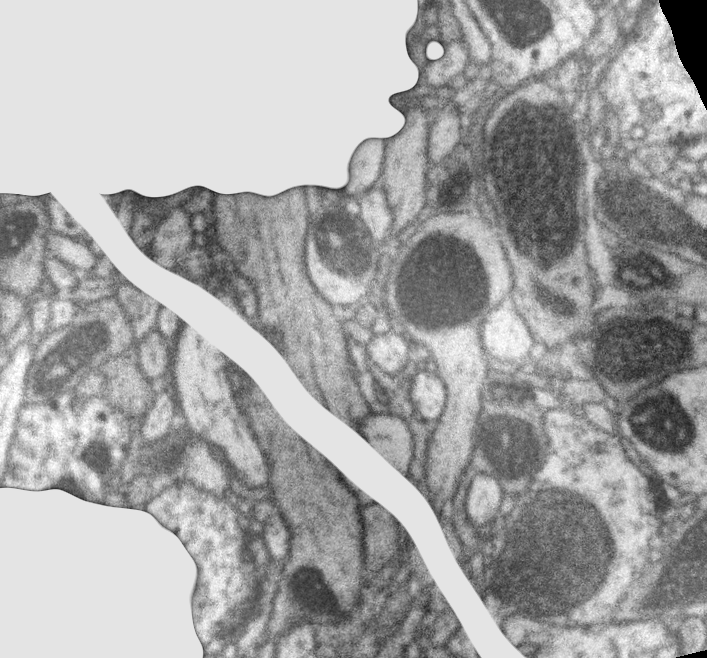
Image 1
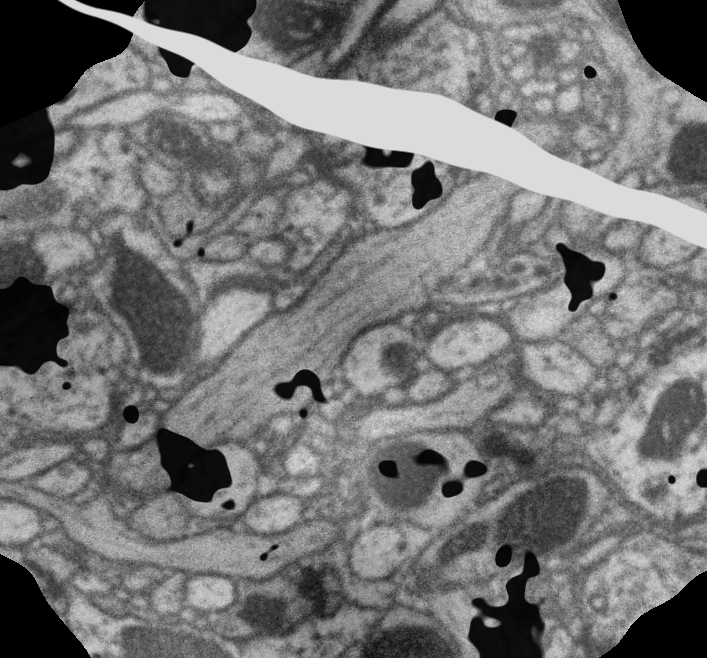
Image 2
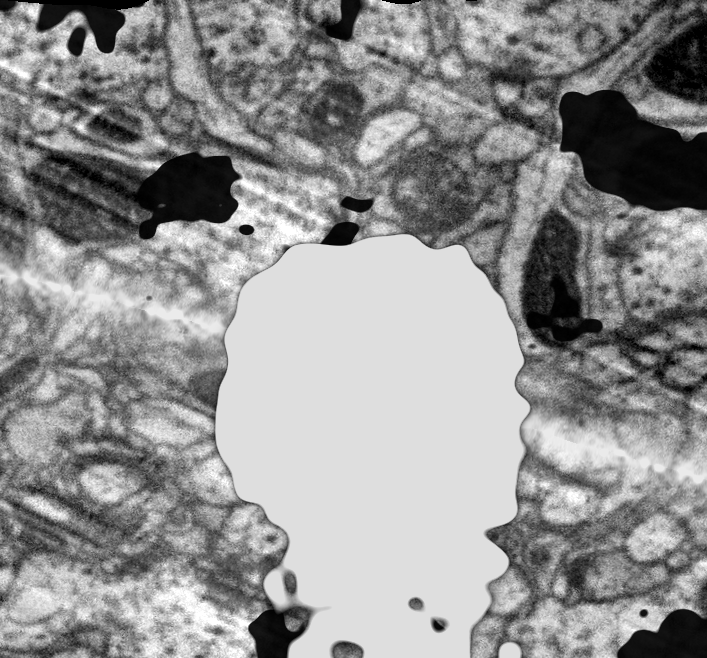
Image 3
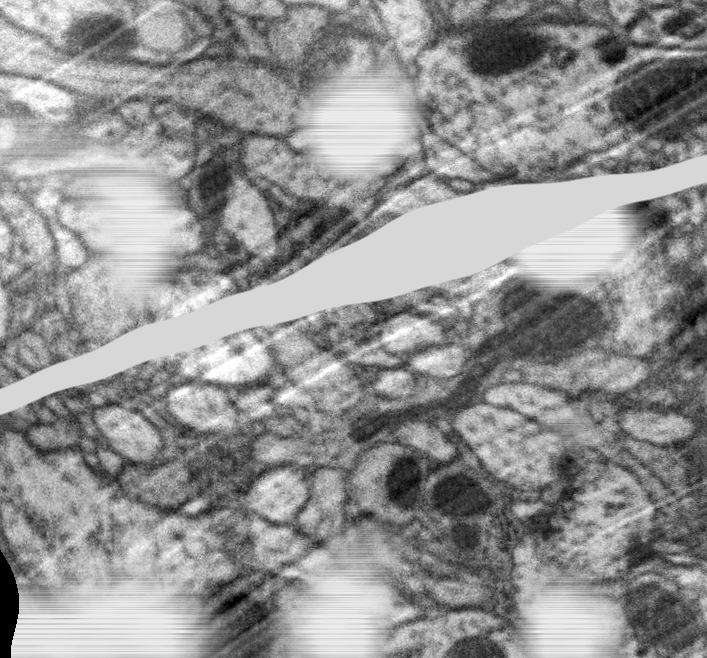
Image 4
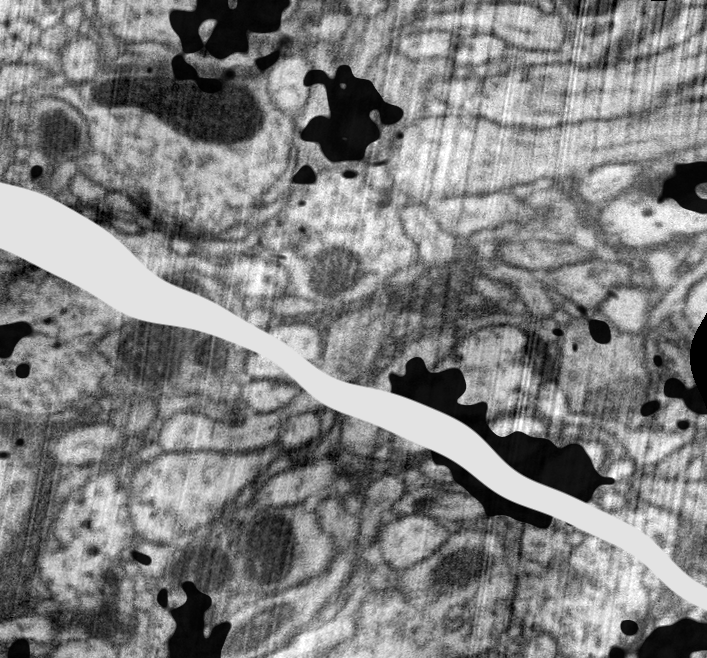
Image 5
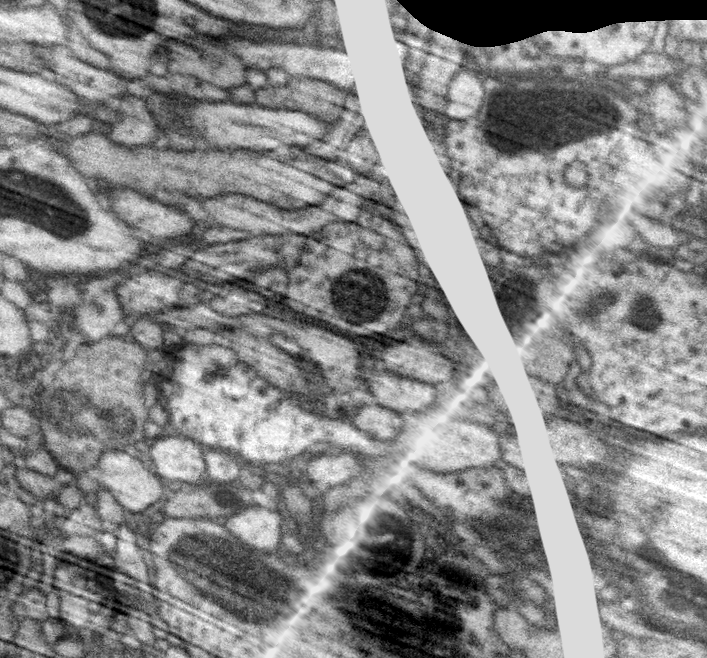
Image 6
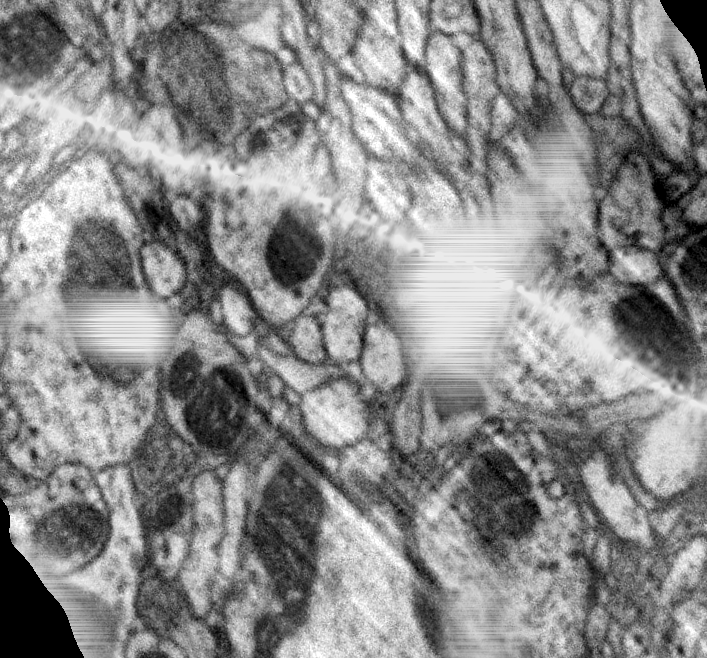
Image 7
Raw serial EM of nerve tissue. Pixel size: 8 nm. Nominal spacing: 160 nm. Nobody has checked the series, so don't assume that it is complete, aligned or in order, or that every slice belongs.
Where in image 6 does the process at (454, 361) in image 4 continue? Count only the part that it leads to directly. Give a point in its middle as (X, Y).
(400, 394)

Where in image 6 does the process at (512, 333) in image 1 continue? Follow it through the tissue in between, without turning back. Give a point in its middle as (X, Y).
(259, 528)

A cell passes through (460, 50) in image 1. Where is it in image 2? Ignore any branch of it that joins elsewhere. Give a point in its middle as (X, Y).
(551, 365)

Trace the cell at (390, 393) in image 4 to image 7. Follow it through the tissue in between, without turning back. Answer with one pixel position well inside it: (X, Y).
(305, 341)

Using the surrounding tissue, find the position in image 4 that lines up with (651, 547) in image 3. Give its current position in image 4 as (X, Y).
(130, 447)

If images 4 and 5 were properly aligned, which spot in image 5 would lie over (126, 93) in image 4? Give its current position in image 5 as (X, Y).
(580, 164)

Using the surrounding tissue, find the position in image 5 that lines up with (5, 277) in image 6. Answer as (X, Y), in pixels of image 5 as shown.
(705, 252)

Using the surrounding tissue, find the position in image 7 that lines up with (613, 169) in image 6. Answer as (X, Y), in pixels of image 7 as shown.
(609, 418)

